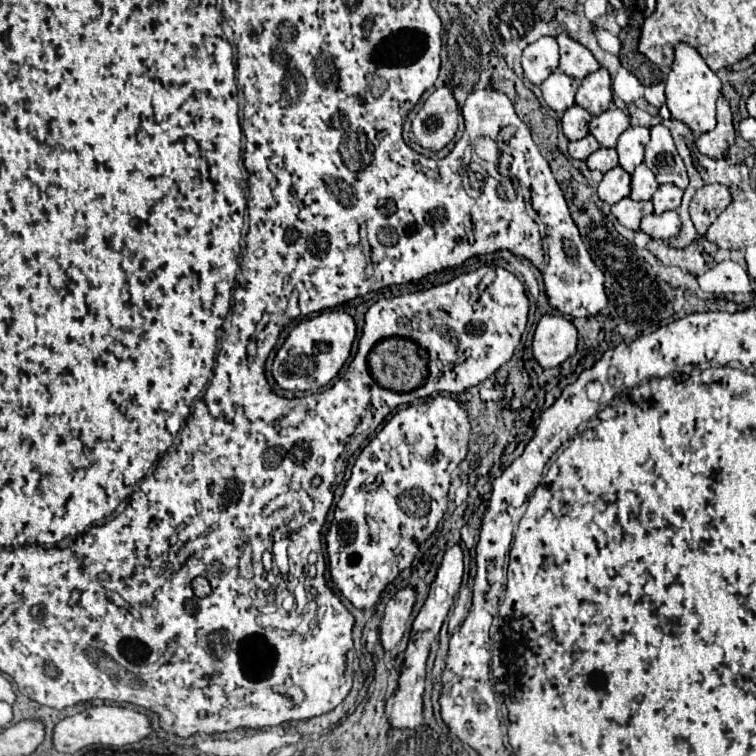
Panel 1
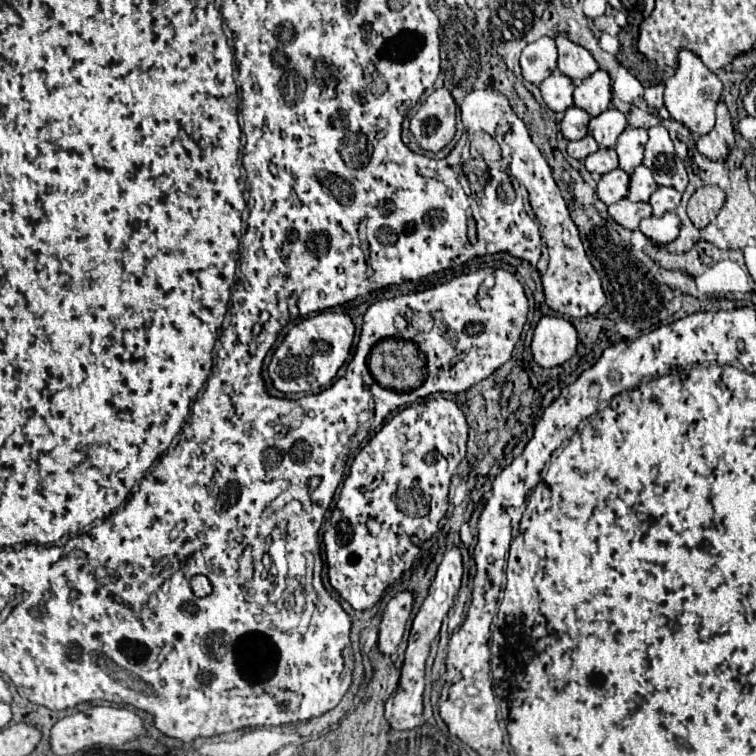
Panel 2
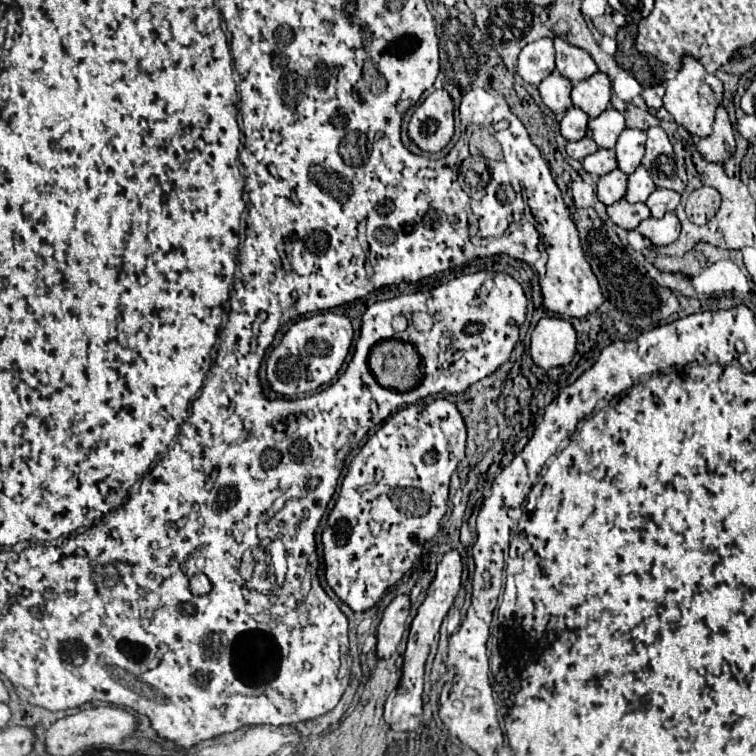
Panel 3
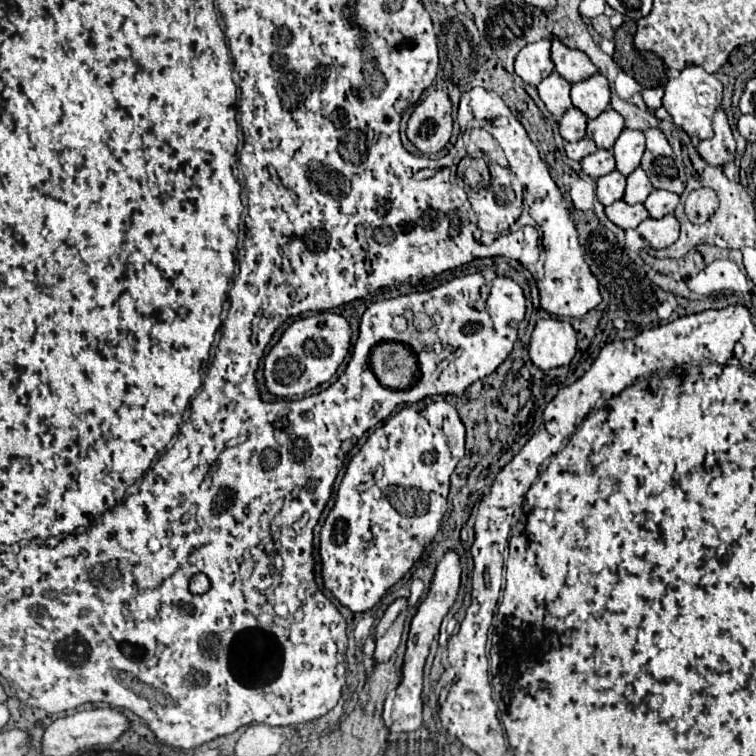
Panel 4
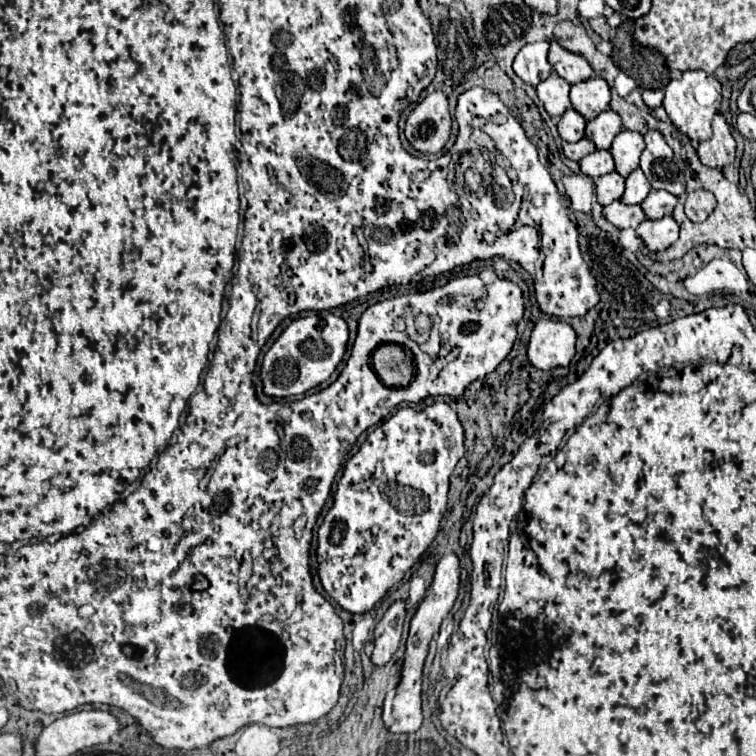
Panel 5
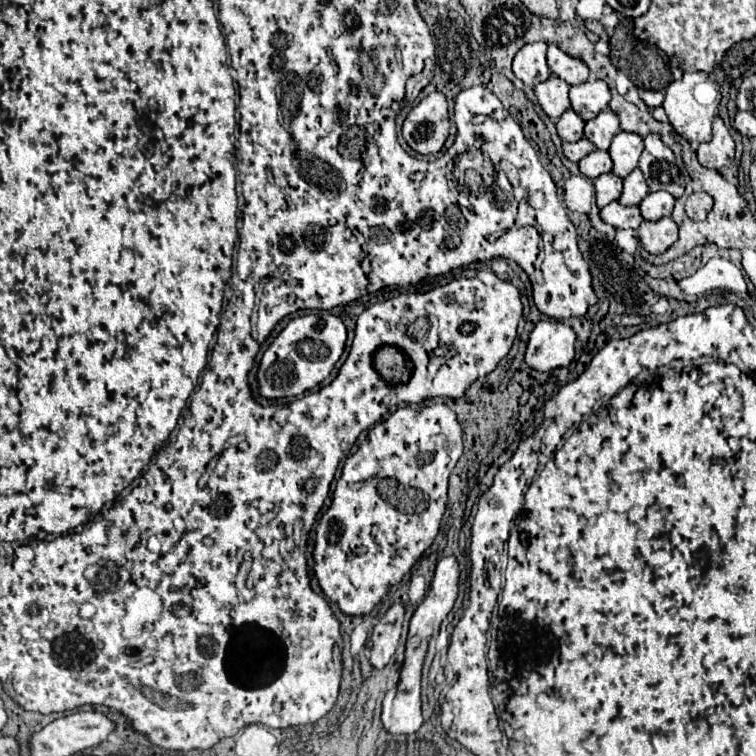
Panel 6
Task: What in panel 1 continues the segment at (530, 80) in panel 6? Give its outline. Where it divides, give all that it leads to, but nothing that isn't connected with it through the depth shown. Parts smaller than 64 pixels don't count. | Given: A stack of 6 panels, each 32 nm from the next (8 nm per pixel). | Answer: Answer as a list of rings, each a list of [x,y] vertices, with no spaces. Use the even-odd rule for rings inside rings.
[[[542,36],[540,40],[528,44],[522,52],[524,78],[540,86],[558,68],[558,44],[552,36]]]

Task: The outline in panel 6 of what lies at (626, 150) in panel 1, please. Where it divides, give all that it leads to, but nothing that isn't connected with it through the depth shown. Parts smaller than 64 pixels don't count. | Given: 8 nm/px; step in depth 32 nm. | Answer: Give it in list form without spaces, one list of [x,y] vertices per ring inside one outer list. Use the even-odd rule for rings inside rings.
[[[618,132],[608,148],[608,154],[614,162],[612,172],[620,178],[626,178],[638,166],[638,158],[642,150],[644,150],[644,142],[640,136],[632,132]]]

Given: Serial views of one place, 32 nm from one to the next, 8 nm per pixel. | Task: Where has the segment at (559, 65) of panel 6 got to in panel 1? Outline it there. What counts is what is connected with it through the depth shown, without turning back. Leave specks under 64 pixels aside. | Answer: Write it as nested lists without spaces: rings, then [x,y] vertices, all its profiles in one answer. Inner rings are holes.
[[[564,32],[556,36],[556,42],[560,46],[560,66],[558,68],[564,74],[576,80],[582,80],[600,68],[592,52],[588,52],[588,48],[584,48],[582,44],[576,44],[576,40],[572,40],[570,36],[564,36]]]

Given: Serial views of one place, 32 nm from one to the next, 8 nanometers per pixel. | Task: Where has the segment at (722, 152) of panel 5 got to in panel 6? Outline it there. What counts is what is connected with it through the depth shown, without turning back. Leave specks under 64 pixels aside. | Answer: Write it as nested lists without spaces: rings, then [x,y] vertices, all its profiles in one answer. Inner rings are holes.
[[[716,116],[712,140],[706,144],[700,144],[696,154],[698,154],[698,162],[704,168],[722,170],[726,166],[732,166],[732,162],[734,162],[734,140],[732,140],[728,128],[724,126],[722,118]]]

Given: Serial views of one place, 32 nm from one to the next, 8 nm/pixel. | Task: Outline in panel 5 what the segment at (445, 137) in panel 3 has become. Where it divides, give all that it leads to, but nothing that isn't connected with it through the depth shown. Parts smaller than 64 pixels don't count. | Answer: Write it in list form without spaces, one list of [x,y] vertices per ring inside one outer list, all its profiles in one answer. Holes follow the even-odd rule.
[[[436,90],[428,94],[416,108],[410,112],[404,136],[414,150],[422,154],[436,154],[444,148],[450,138],[450,106],[444,92]]]

